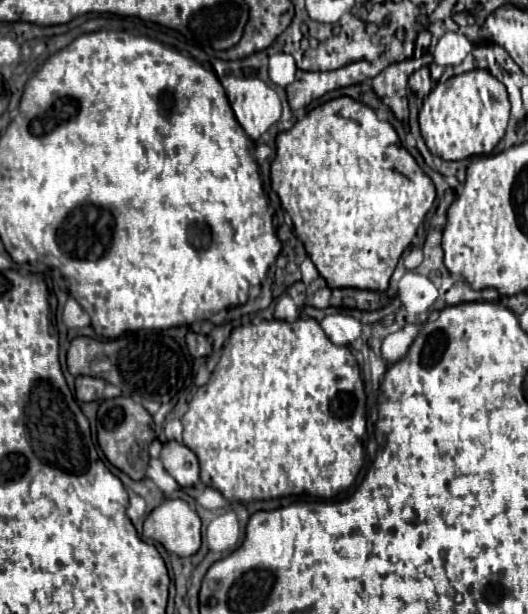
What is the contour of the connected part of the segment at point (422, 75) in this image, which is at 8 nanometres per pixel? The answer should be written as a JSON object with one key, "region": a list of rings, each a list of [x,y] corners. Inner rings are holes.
{"region":[[[422,67],[415,71],[408,80],[409,88],[416,94],[419,99],[427,96],[433,88],[433,81],[428,67]]]}

